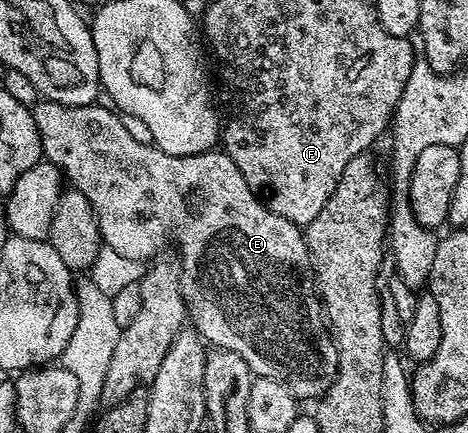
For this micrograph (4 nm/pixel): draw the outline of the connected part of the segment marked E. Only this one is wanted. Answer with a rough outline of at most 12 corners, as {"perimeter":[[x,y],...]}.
{"perimeter":[[96,103],[31,110],[102,244],[174,239],[187,319],[320,400],[337,345],[302,228],[224,150]]}

